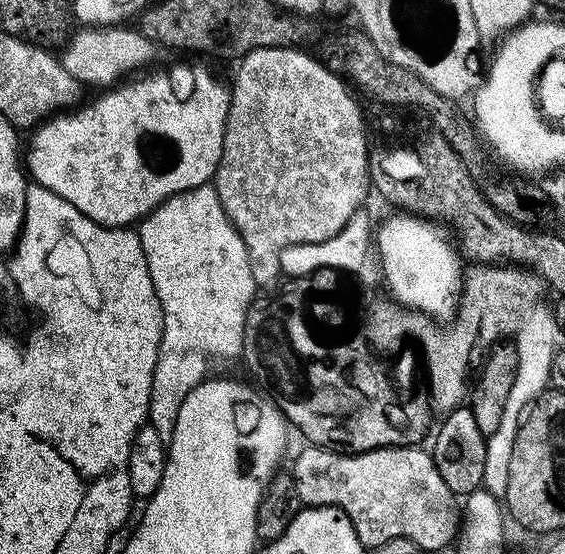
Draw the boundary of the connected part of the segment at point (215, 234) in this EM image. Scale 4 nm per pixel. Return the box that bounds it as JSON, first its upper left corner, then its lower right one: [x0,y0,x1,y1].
[136,185,256,431]

